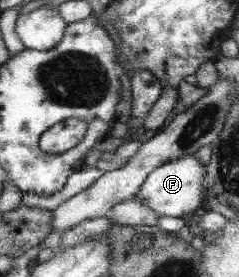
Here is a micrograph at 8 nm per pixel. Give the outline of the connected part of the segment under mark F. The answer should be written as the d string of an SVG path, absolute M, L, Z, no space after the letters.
M193 154L164 162L147 175L134 198L158 216L181 218L206 203L206 195L202 191L202 176L205 175L205 167L206 165L201 164Z

